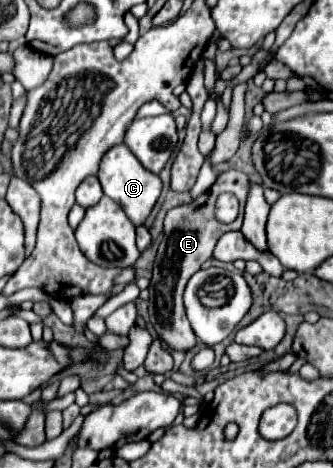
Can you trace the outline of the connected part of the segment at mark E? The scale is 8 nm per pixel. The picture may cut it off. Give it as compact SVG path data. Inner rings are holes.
M229 170L223 172L215 184L203 192L197 200L193 200L187 206L179 206L167 212L165 216L165 230L163 230L163 240L159 244L157 250L157 258L155 258L155 268L153 268L153 278L151 278L151 298L149 298L149 324L155 328L159 340L169 348L169 350L181 350L187 352L197 344L197 338L189 326L189 320L185 316L183 310L183 290L187 280L201 268L201 264L205 260L211 258L213 248L217 244L217 240L231 230L241 230L241 222L243 222L243 208L247 202L247 194L249 194L249 178L243 172L237 170ZM223 192L231 192L237 196L239 204L241 204L241 212L239 218L231 224L221 224L215 218L215 200L219 194Z

